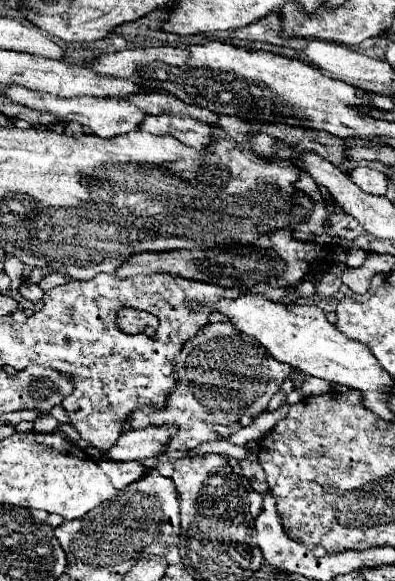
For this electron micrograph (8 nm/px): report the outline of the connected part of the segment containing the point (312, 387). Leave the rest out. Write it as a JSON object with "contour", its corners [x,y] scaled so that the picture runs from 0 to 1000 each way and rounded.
{"contour":[[[777,649],[777,656],[757,666],[757,673],[762,673],[772,683],[782,683],[782,680],[813,680],[813,676],[828,676],[828,673],[838,673],[838,666],[833,666],[833,659],[818,656],[818,652]]]}

